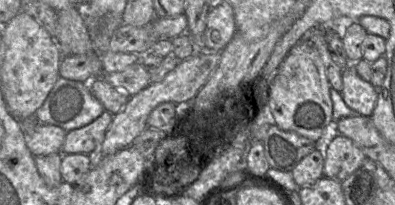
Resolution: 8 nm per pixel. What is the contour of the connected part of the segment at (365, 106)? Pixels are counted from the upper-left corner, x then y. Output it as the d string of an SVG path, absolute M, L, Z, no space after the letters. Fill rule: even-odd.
M354 64L342 71L341 95L349 108L365 117L371 117L378 99L378 89L363 80Z

